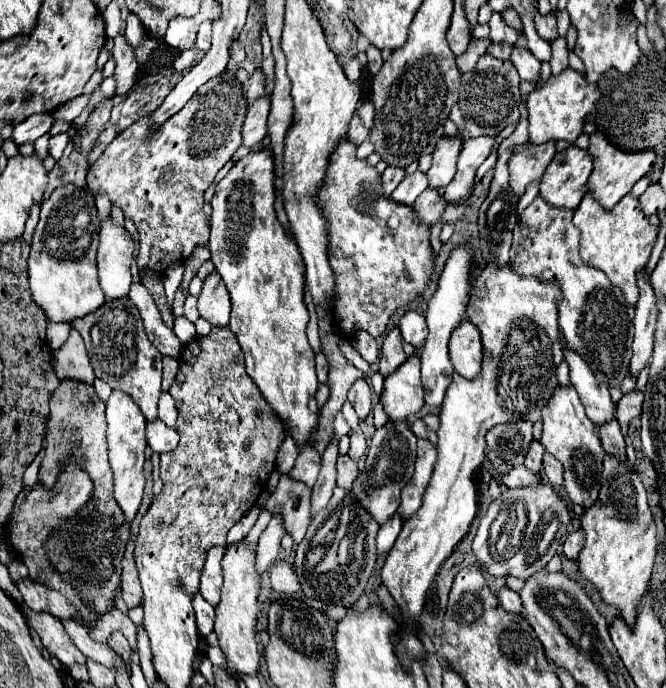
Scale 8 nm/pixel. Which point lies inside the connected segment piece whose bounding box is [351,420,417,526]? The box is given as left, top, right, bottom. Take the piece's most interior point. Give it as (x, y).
(390, 458)

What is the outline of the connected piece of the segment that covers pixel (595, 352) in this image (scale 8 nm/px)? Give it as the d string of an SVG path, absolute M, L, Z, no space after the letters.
M541 196L535 198L513 228L511 268L519 276L533 276L541 282L557 282L561 286L563 302L559 304L559 326L567 340L567 348L573 348L589 364L599 382L619 386L629 374L633 308L601 270L581 260L579 232L571 218L573 210L555 208Z

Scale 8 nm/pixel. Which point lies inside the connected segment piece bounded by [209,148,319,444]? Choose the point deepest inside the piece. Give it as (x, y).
(259, 261)

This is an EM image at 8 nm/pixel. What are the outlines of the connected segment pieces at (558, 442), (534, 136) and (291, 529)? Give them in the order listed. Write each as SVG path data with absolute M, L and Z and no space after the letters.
M573 386L569 388L555 388L553 396L549 398L545 410L543 410L543 436L541 444L547 452L551 452L557 460L561 460L565 472L563 472L563 488L573 504L579 504L583 508L589 508L595 504L599 494L599 480L603 470L603 458L605 452L601 448L601 442L597 440L595 426L585 416L585 408L577 396L577 390Z
M565 68L559 76L549 78L541 88L535 88L527 98L529 112L529 142L545 144L549 140L567 140L575 144L575 140L583 134L583 126L589 114L595 112L595 106L601 98L601 90L597 84L589 84L585 74Z
M281 474L281 482L277 490L271 494L265 506L273 514L283 516L285 530L293 536L295 544L303 540L307 526L311 524L309 498L311 498L311 488L307 484L293 480L289 474Z

